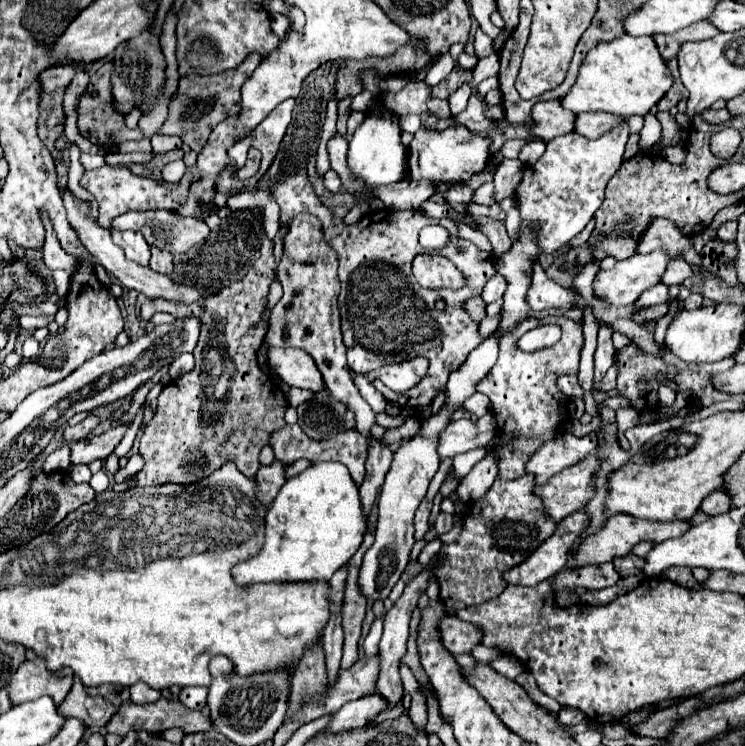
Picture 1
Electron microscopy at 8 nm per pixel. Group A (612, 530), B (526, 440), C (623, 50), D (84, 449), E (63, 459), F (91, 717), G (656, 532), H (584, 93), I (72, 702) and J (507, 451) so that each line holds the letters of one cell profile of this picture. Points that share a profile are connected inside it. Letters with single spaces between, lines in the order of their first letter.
A G
B J
C H
D
E
F I

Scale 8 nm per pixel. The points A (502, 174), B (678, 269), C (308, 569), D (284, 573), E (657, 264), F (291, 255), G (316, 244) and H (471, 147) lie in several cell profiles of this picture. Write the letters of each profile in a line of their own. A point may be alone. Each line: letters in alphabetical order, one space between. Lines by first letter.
A
B
C D
E
F G
H

